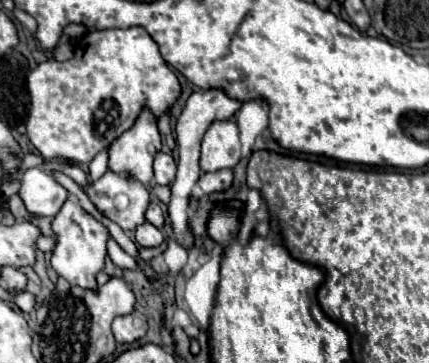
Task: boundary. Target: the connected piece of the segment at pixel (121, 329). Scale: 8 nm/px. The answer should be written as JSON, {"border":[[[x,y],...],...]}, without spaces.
{"border":[[[137,310],[131,316],[119,316],[113,322],[113,334],[121,344],[137,342],[145,336],[145,332],[147,332],[147,318]]]}

